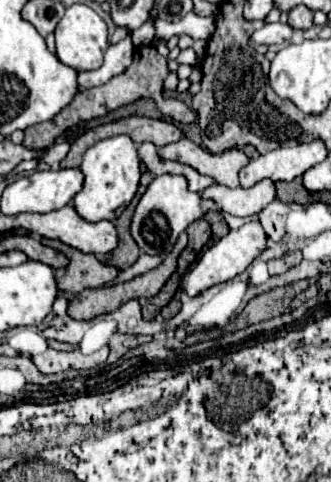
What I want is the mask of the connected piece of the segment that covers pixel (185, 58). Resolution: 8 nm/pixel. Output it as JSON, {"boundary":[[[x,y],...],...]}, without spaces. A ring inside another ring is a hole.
{"boundary":[[[189,47],[189,49],[183,49],[181,53],[179,53],[179,57],[177,57],[177,63],[181,63],[181,65],[191,65],[191,67],[197,67],[197,63],[199,63],[199,57],[197,57],[197,53]]]}

